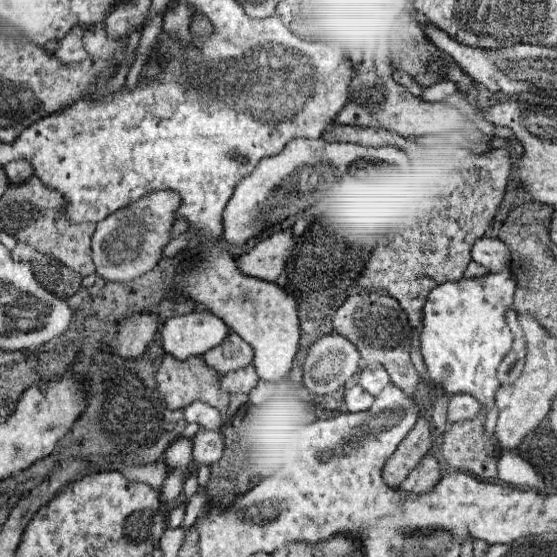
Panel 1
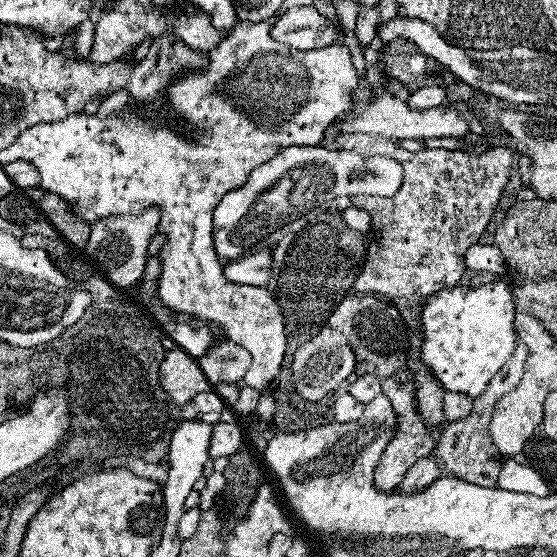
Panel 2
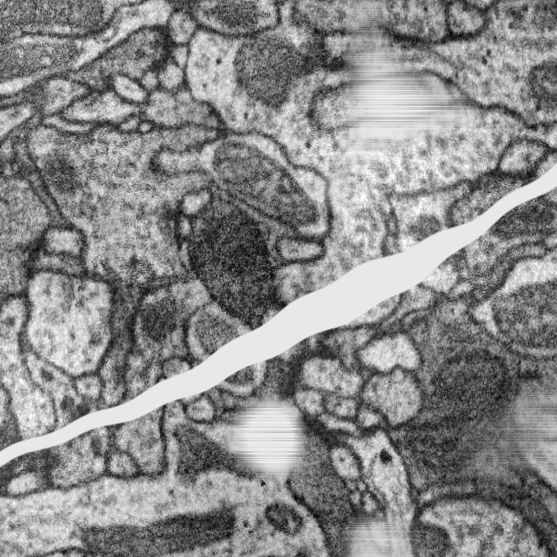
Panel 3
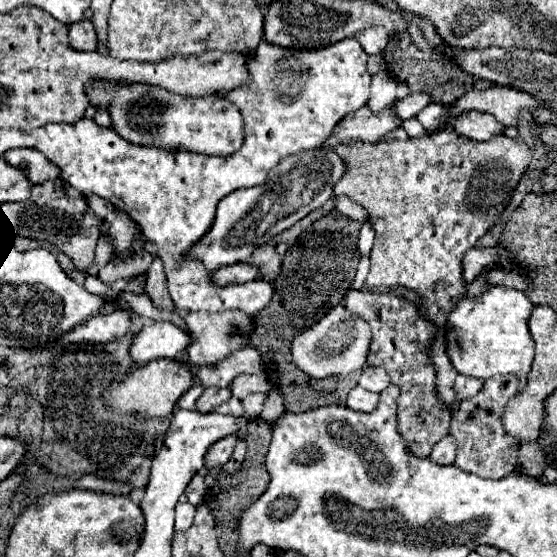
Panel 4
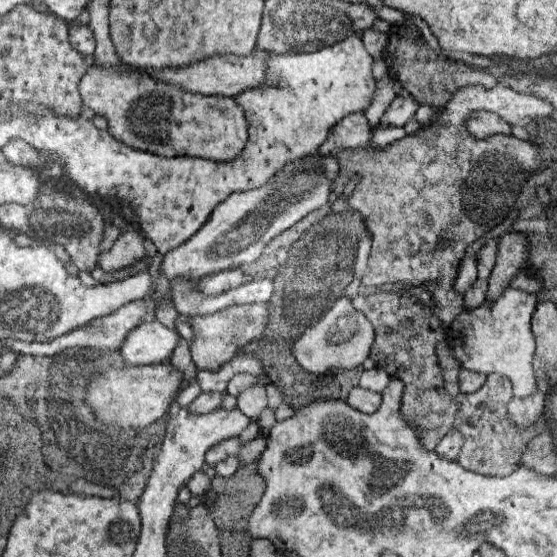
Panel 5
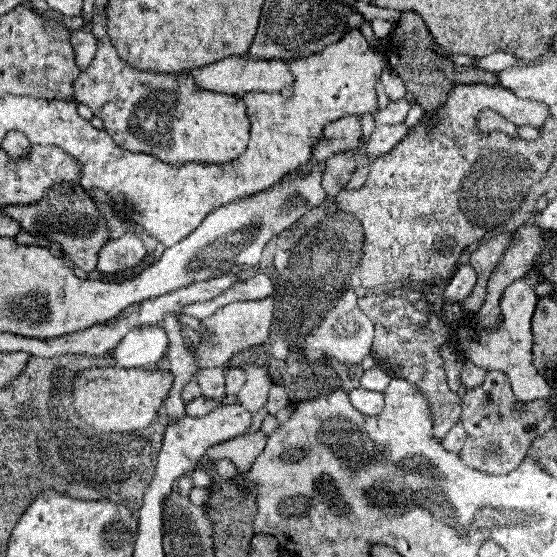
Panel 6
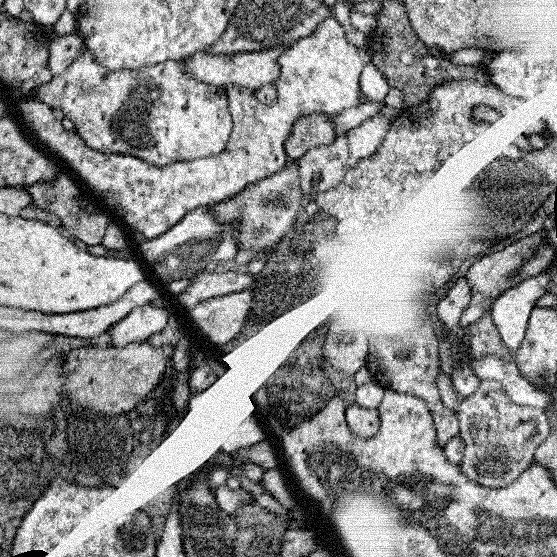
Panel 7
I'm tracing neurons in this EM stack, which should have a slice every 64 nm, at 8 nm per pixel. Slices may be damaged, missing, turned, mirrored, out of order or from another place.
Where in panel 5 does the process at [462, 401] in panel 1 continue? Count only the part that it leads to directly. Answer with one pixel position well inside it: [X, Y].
[470, 382]

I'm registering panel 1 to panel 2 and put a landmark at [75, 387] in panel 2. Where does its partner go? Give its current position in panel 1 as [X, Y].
[65, 396]

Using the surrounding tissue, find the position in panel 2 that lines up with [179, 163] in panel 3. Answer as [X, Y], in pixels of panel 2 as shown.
[367, 177]

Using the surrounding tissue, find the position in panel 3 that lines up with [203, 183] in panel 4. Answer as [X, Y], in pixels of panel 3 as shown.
[342, 162]

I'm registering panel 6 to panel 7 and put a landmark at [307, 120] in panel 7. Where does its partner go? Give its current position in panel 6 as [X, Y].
[331, 125]

